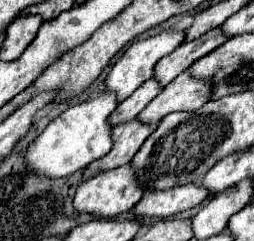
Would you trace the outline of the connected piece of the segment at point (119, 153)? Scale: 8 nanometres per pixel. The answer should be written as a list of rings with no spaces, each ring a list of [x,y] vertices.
[[[132,119],[120,125],[114,125],[112,129],[112,139],[114,139],[114,147],[108,155],[96,159],[94,163],[90,163],[84,171],[84,179],[98,175],[100,171],[108,171],[120,165],[126,165],[132,161],[132,157],[138,153],[138,149],[144,145],[144,141],[152,135],[154,127]]]

